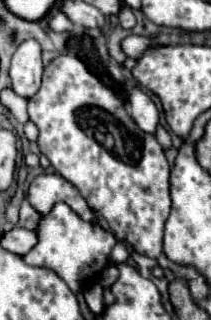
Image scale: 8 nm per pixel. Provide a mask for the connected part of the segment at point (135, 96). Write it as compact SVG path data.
M139 87L131 89L129 107L131 107L131 117L139 125L139 129L155 135L157 125L159 125L159 111L157 111L155 103Z

